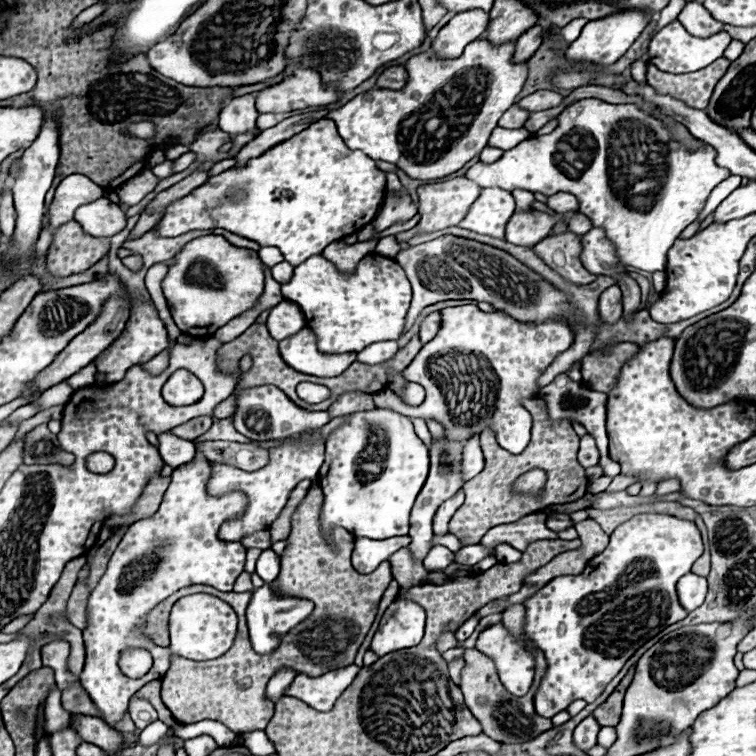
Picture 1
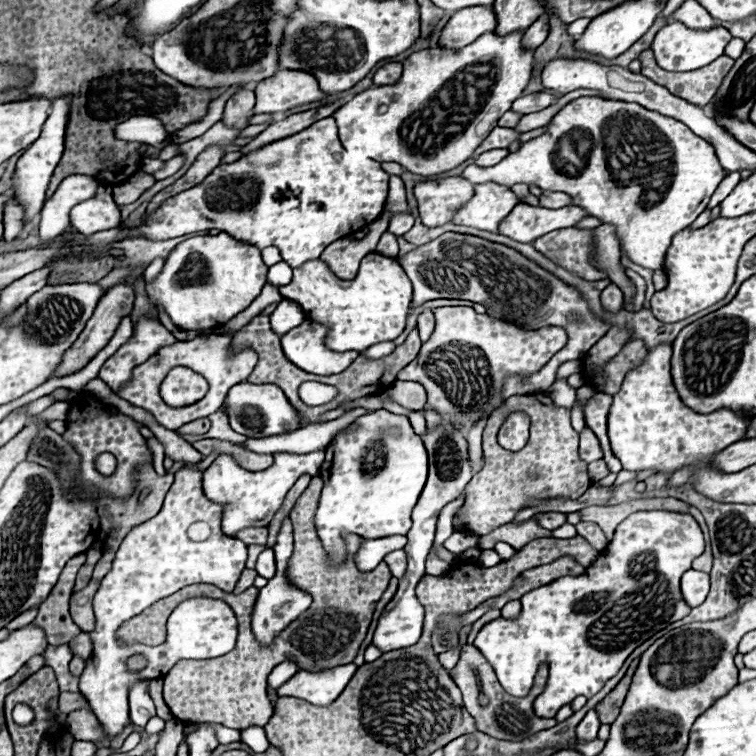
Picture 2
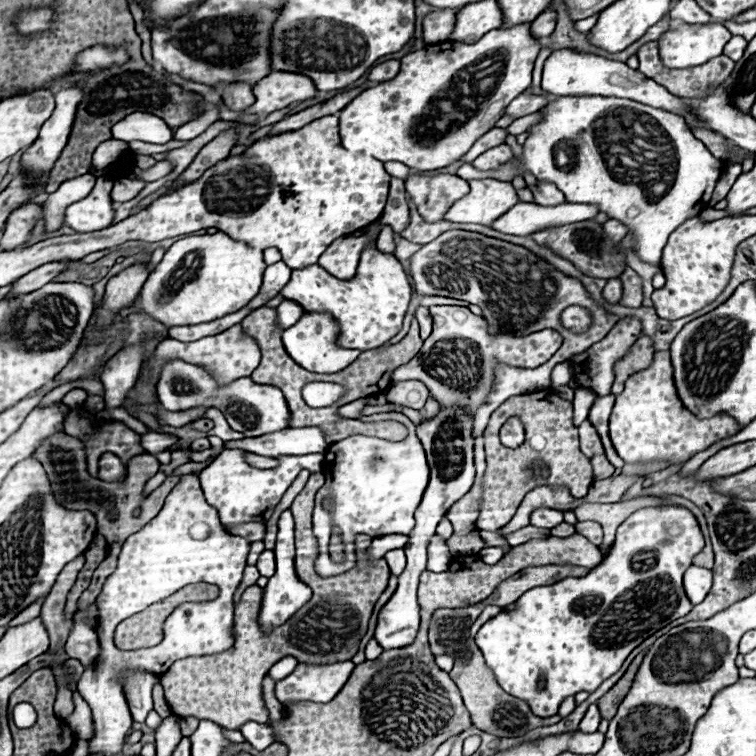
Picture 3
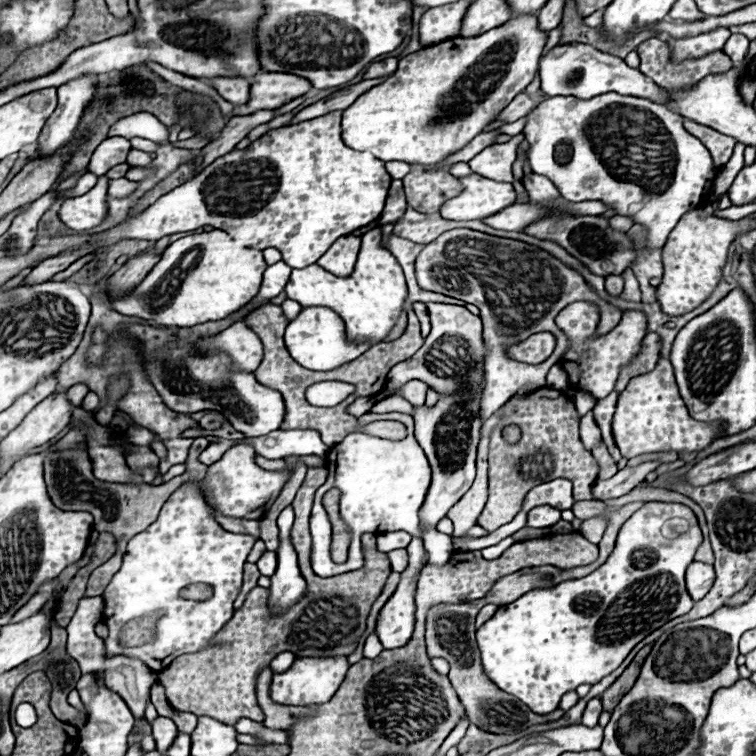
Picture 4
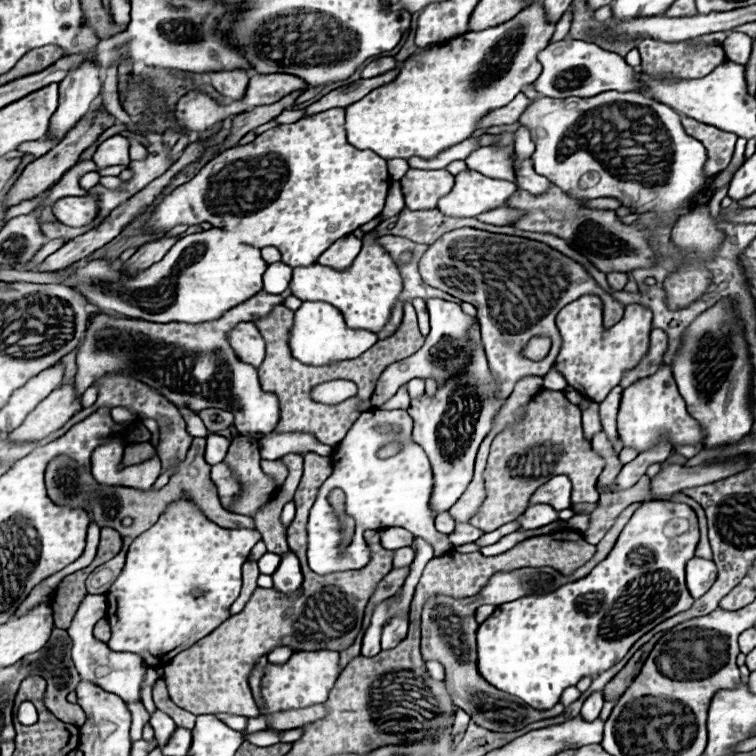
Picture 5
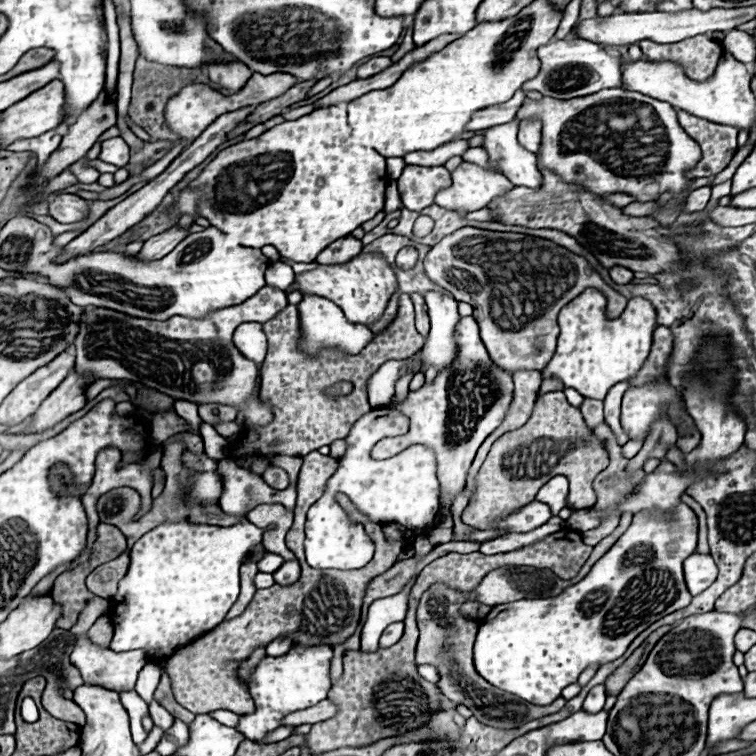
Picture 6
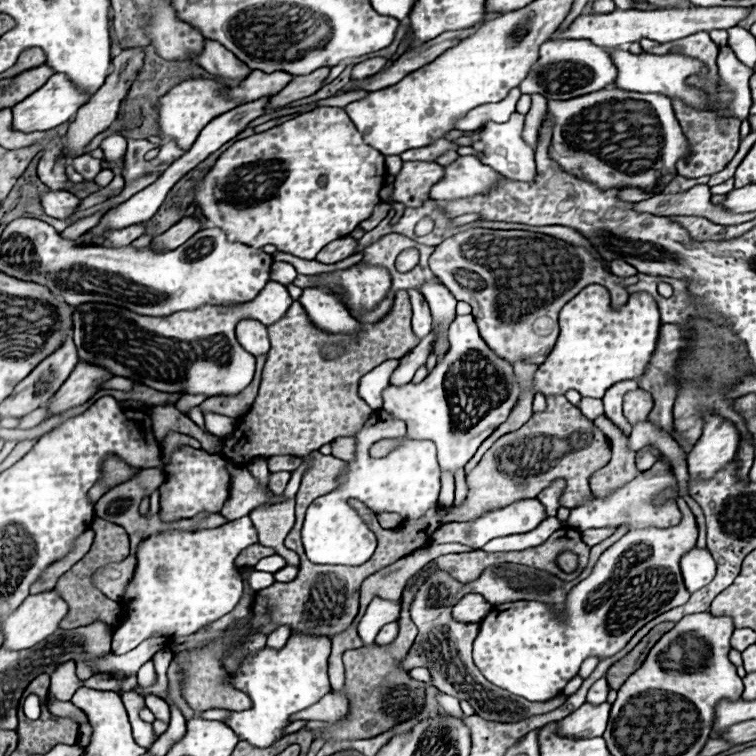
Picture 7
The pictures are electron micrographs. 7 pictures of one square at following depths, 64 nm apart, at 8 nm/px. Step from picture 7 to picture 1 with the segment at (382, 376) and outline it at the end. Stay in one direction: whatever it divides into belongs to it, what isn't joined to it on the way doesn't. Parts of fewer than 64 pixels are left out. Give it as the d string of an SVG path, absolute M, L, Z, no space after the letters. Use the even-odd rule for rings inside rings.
M454 306L440 310L442 324L434 340L422 346L418 356L408 364L408 368L402 372L402 376L408 382L416 382L424 386L426 400L420 406L412 407L404 404L397 396L372 396L374 403L379 408L389 408L410 418L434 418L442 422L446 428L446 434L450 440L466 442L472 434L480 434L484 428L492 426L496 432L498 444L512 452L520 454L526 444L530 442L530 426L532 418L522 408L520 400L528 396L536 396L536 380L552 360L570 348L574 336L570 332L570 326L564 322L544 322L544 324L532 324L532 322L520 322L500 312L484 314L476 306Z

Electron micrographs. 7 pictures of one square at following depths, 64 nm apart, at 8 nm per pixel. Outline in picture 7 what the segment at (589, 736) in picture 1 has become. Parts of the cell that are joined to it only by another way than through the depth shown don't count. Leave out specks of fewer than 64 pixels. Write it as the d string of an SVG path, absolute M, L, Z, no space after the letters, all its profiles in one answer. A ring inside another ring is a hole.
M606 678L596 680L596 682L592 684L592 688L588 690L586 702L592 702L592 704L602 704L602 702L606 700L606 696L608 696L608 690L610 690L610 686L608 686Z

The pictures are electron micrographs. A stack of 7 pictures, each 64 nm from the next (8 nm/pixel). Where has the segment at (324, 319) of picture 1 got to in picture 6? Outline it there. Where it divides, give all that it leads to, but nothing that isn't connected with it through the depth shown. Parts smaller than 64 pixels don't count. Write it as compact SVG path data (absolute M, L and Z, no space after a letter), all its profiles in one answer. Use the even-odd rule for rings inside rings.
M358 254L344 266L318 266L316 270L296 274L302 294L316 294L338 304L350 322L372 324L380 318L386 302L396 292L396 274L380 254Z

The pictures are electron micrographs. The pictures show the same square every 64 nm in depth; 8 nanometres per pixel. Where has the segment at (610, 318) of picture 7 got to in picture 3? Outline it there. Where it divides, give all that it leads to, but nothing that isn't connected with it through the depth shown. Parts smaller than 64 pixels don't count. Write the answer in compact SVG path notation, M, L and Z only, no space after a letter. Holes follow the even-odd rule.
M570 306L562 312L560 316L560 322L564 328L572 330L574 334L582 334L590 328L592 324L592 314L588 308L582 308L582 306ZM626 316L610 330L610 334L604 340L592 344L588 350L584 350L580 354L574 354L568 362L570 362L572 370L574 370L576 384L580 388L592 390L596 396L606 396L610 392L610 388L612 388L612 382L614 382L614 364L616 364L616 360L624 358L628 354L628 348L632 348L634 342L642 336L642 328L640 326L642 324L640 324L638 318Z

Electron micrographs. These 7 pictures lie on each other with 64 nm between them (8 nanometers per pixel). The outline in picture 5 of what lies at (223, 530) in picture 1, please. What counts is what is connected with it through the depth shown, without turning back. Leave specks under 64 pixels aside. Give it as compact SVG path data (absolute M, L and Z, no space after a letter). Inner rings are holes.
M238 436L242 440L232 440L224 462L232 468L236 478L242 482L242 494L230 506L230 512L254 516L256 510L276 494L276 484L260 468L258 444L250 438Z

